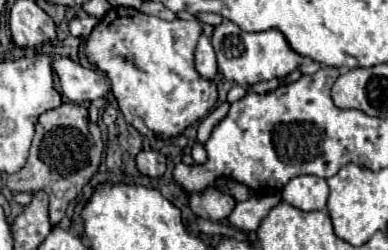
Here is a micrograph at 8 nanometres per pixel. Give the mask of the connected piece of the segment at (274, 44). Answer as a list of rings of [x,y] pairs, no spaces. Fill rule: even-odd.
[[[224,19],[212,35],[212,47],[218,59],[218,71],[232,83],[238,85],[254,85],[268,79],[286,77],[290,71],[298,69],[302,55],[298,55],[286,37],[278,29],[268,29],[262,33],[246,33],[232,21]]]

